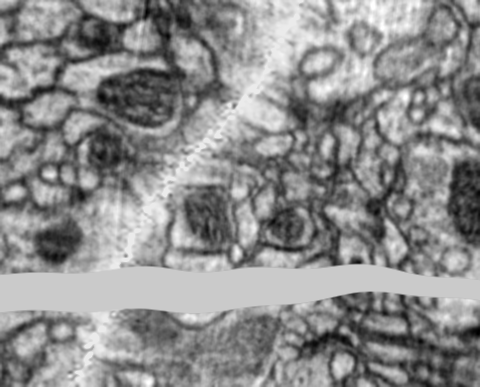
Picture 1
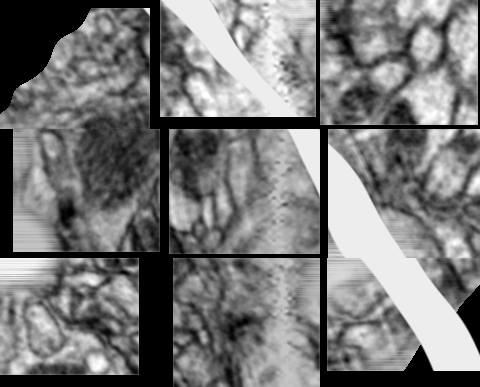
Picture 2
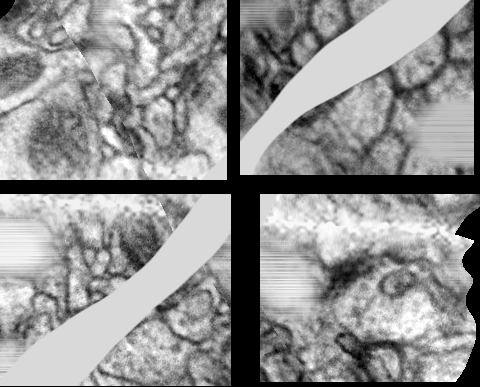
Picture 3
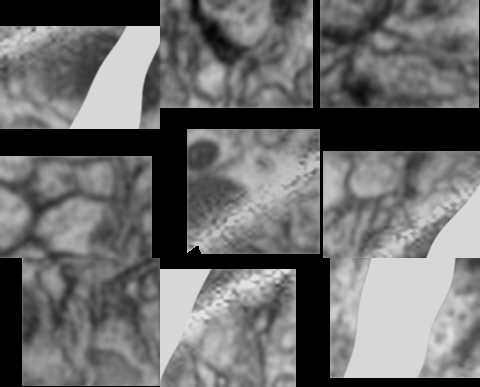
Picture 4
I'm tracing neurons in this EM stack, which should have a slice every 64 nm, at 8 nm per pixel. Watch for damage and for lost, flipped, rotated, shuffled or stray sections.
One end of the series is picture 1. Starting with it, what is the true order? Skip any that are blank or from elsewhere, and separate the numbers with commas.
1, 2, 4, 3

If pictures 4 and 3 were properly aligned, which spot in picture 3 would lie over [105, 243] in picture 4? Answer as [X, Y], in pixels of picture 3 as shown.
[326, 135]

